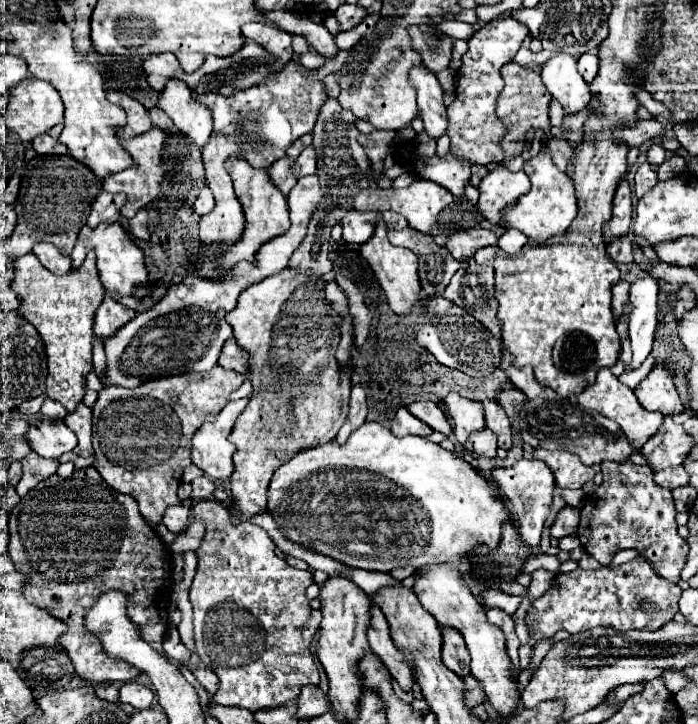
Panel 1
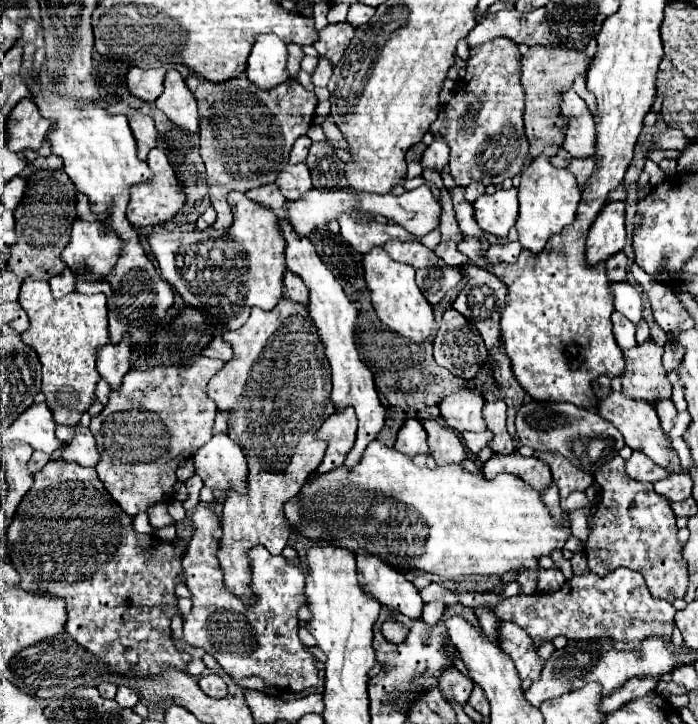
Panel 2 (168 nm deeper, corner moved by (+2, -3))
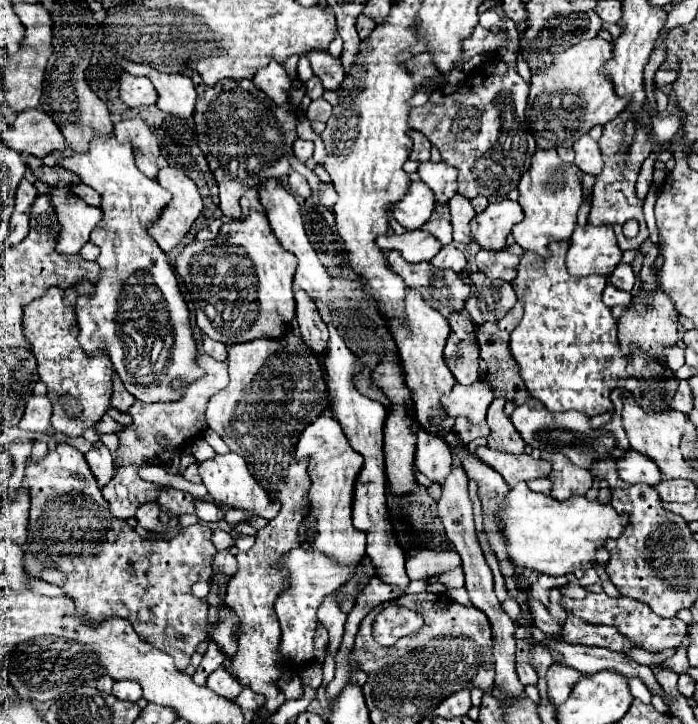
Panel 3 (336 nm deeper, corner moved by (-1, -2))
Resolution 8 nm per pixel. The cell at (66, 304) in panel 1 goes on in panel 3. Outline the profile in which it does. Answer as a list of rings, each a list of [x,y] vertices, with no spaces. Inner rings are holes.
[[[49,287],[43,297],[33,299],[29,305],[25,305],[23,311],[23,331],[37,359],[39,377],[47,385],[47,397],[53,403],[51,425],[63,435],[79,437],[85,429],[99,421],[111,405],[113,363],[105,351],[89,355],[81,349],[77,339],[79,327],[75,309],[63,305],[63,291],[59,287]]]

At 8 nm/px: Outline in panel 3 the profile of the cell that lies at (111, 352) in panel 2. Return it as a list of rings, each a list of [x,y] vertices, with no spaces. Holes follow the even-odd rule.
[[[113,373],[113,399],[111,399],[111,405],[117,407],[119,411],[127,413],[127,409],[133,405],[135,397],[125,389],[123,381],[117,377],[117,373]]]

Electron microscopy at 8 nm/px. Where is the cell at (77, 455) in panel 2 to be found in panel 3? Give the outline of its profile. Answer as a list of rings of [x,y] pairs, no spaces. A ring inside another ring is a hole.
[[[93,443],[93,449],[89,453],[85,453],[85,459],[89,463],[89,469],[93,471],[97,483],[101,487],[105,487],[105,483],[109,483],[109,479],[113,477],[113,457],[111,457],[111,451],[101,443]]]

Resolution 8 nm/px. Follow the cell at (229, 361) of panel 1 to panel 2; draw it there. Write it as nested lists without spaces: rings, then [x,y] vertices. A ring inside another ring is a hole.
[[[214,336],[214,340],[210,340],[210,344],[204,348],[202,356],[206,358],[216,358],[222,362],[228,362],[232,358],[232,350],[228,344],[222,342],[222,336]]]

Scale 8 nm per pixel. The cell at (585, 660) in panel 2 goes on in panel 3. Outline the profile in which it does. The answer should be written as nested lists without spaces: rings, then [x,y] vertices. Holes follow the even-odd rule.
[[[551,665],[547,669],[547,695],[553,705],[561,705],[569,693],[573,691],[575,683],[581,679],[579,671],[561,667],[561,665]]]

